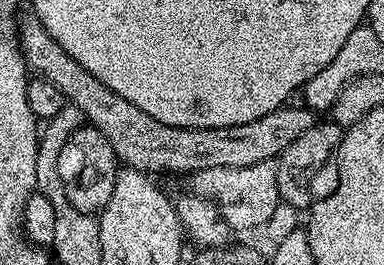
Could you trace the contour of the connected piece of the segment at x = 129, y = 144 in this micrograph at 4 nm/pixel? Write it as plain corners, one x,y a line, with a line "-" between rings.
28,17
19,23
19,47
23,51
23,59
27,63
27,70
32,76
40,75
47,83
52,83
61,94
64,95
66,102
70,106
81,109
84,120
91,126
100,130
105,138
113,147
113,153
116,154
118,162
124,168
141,171
144,173
156,173
155,171
168,171
171,175
183,175
204,171
205,169
245,169
245,165
261,165
278,160
282,151
302,134
313,129
317,122
316,112
313,112
307,106
301,109
289,109
285,106
273,109
273,113
265,113
265,117
257,117
257,121
245,121
245,125
229,125
228,127
174,127
165,125
149,113
141,113
137,105
130,101
125,101
125,97
117,97
109,85
101,85
89,69
82,65
77,65
53,37
41,25
41,21
34,17

